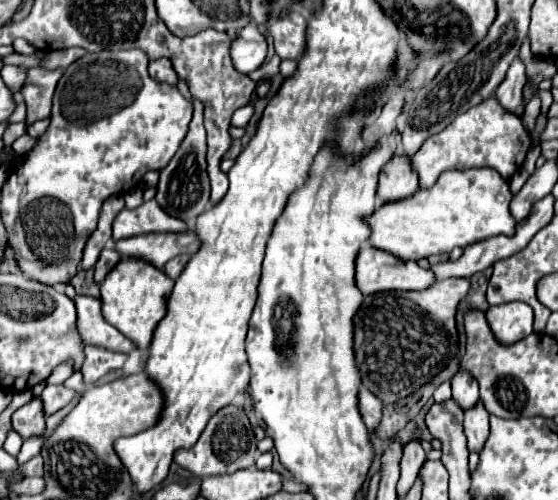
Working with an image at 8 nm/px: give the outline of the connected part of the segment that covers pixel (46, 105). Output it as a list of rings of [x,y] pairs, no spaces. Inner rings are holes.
[[[27,69],[27,79],[21,89],[21,97],[27,105],[27,127],[33,125],[37,119],[45,119],[51,113],[51,97],[55,91],[55,85],[59,77],[63,75],[63,69]]]

